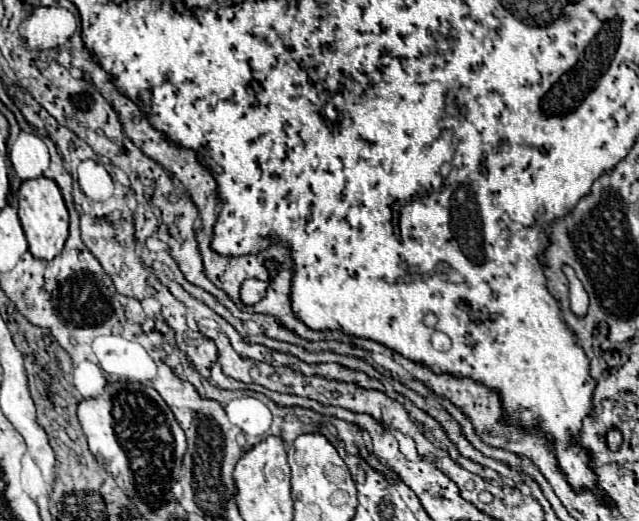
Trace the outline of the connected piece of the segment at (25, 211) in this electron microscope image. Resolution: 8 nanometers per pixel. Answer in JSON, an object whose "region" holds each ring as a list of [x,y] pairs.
{"region":[[[45,176],[25,180],[19,188],[19,220],[25,232],[25,238],[29,238],[29,252],[33,258],[41,260],[53,260],[61,250],[67,240],[67,228],[69,228],[69,214],[61,196],[61,190],[57,184]]]}

